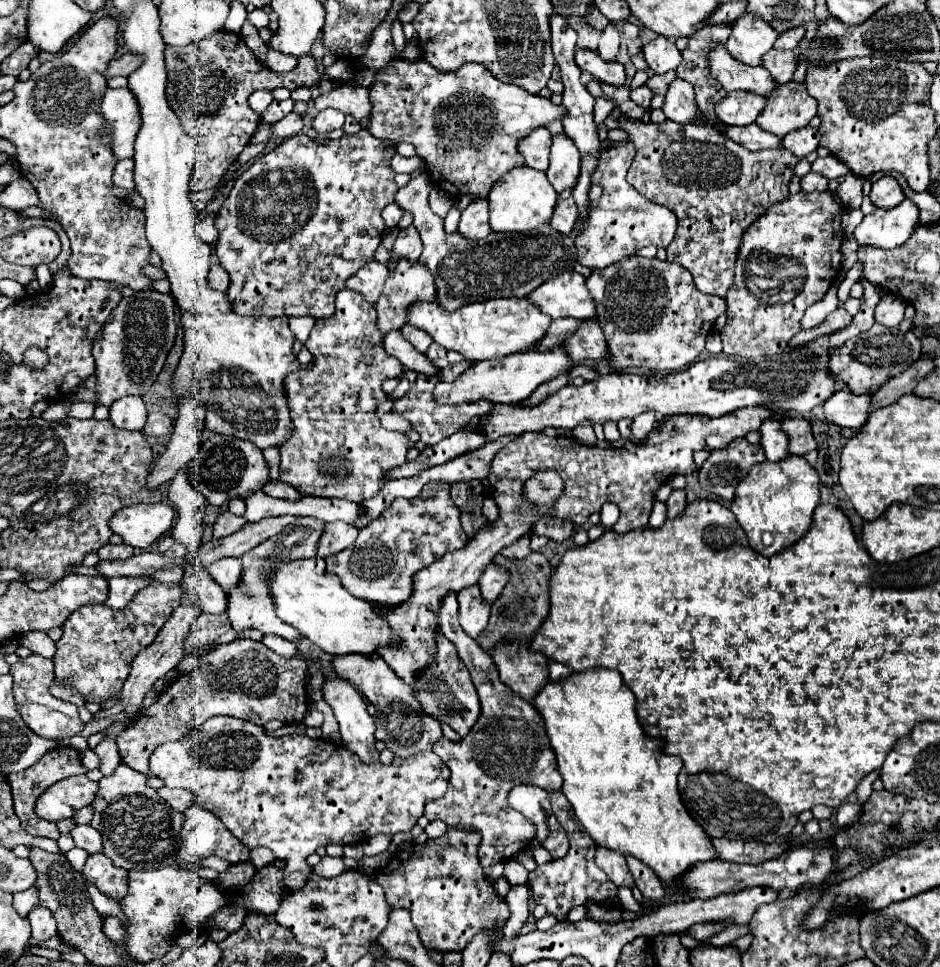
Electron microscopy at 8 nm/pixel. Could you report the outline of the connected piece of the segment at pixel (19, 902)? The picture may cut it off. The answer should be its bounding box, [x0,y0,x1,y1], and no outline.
[13,886,39,916]

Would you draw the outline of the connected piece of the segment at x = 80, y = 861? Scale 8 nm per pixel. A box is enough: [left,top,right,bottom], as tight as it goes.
[67,848,87,872]

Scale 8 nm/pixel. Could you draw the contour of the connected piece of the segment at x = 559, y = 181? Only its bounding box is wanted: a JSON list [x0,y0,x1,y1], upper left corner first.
[547,132,581,192]

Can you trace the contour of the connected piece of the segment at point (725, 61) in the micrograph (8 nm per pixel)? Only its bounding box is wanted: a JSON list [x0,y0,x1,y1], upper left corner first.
[707,42,777,96]

